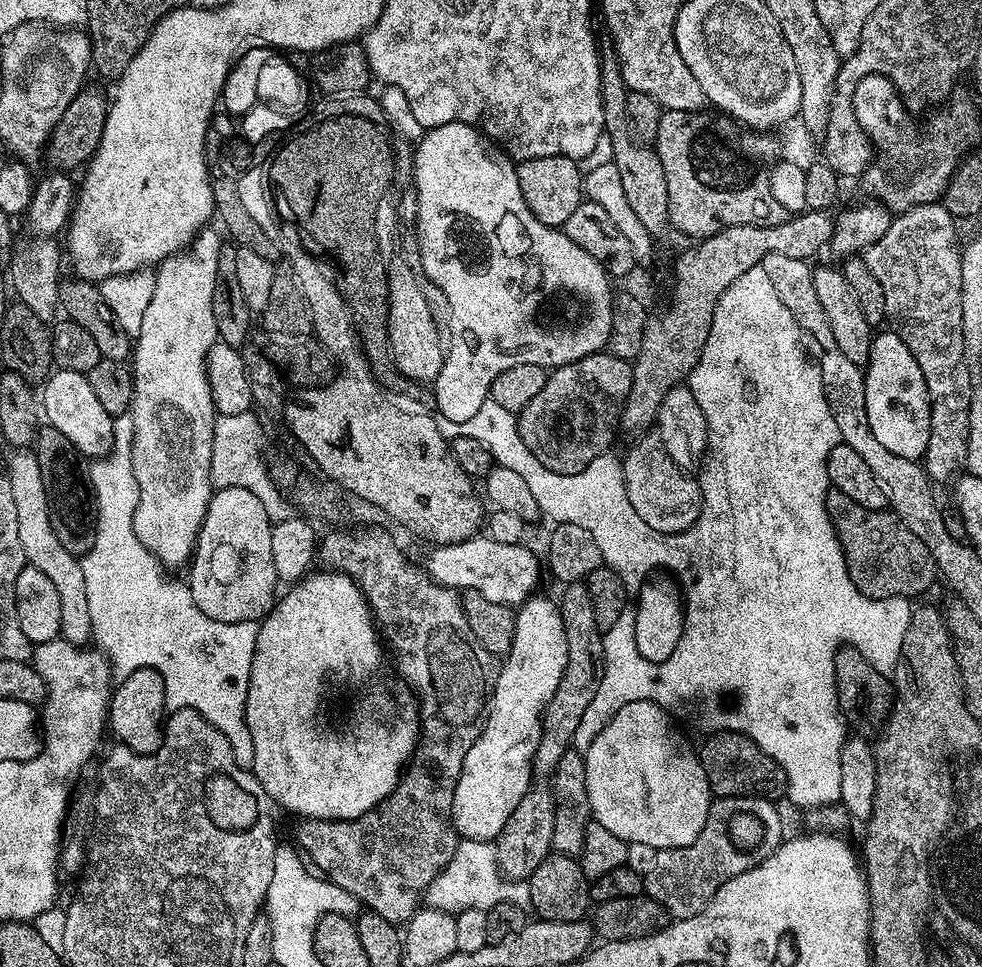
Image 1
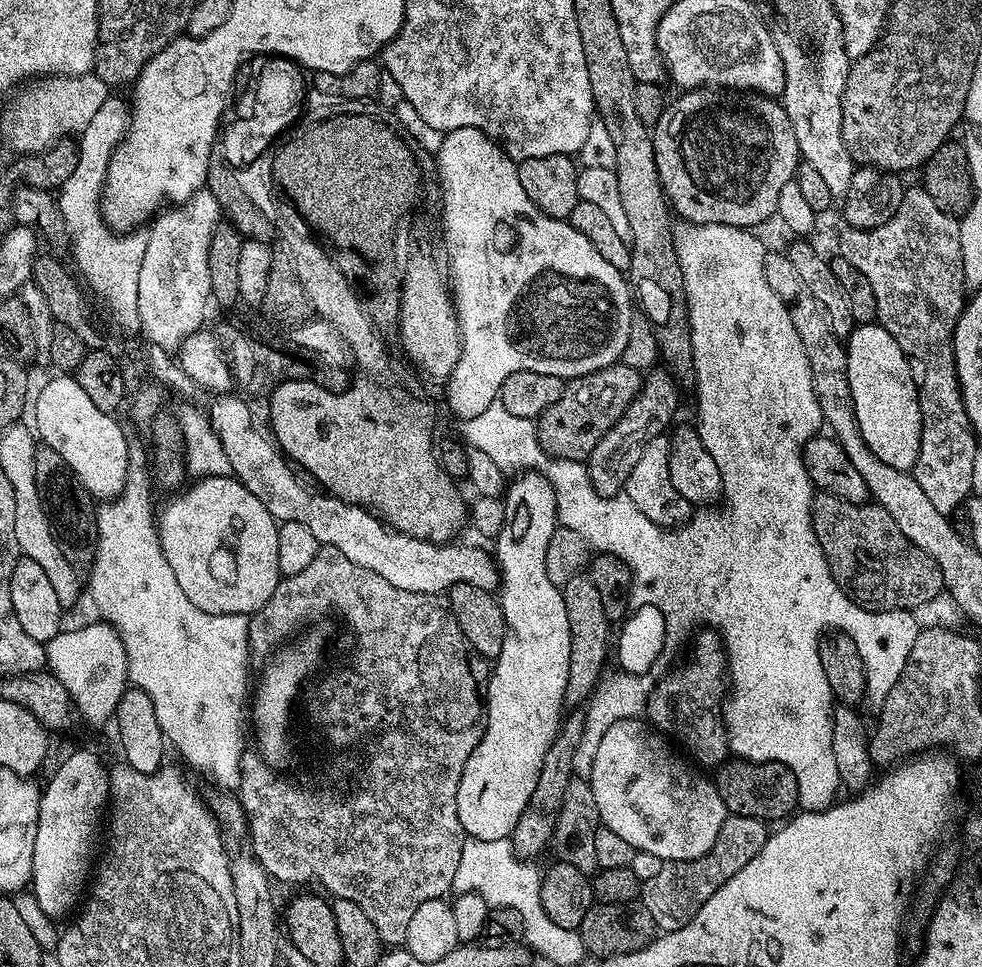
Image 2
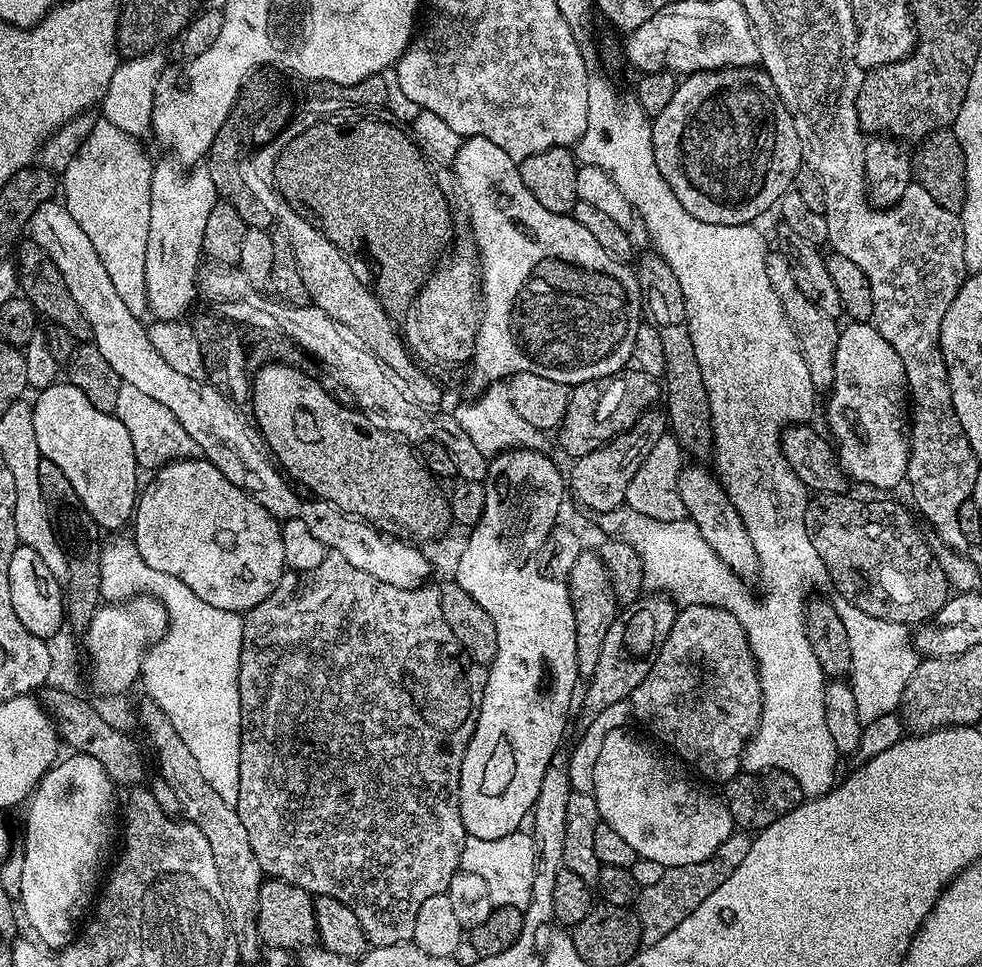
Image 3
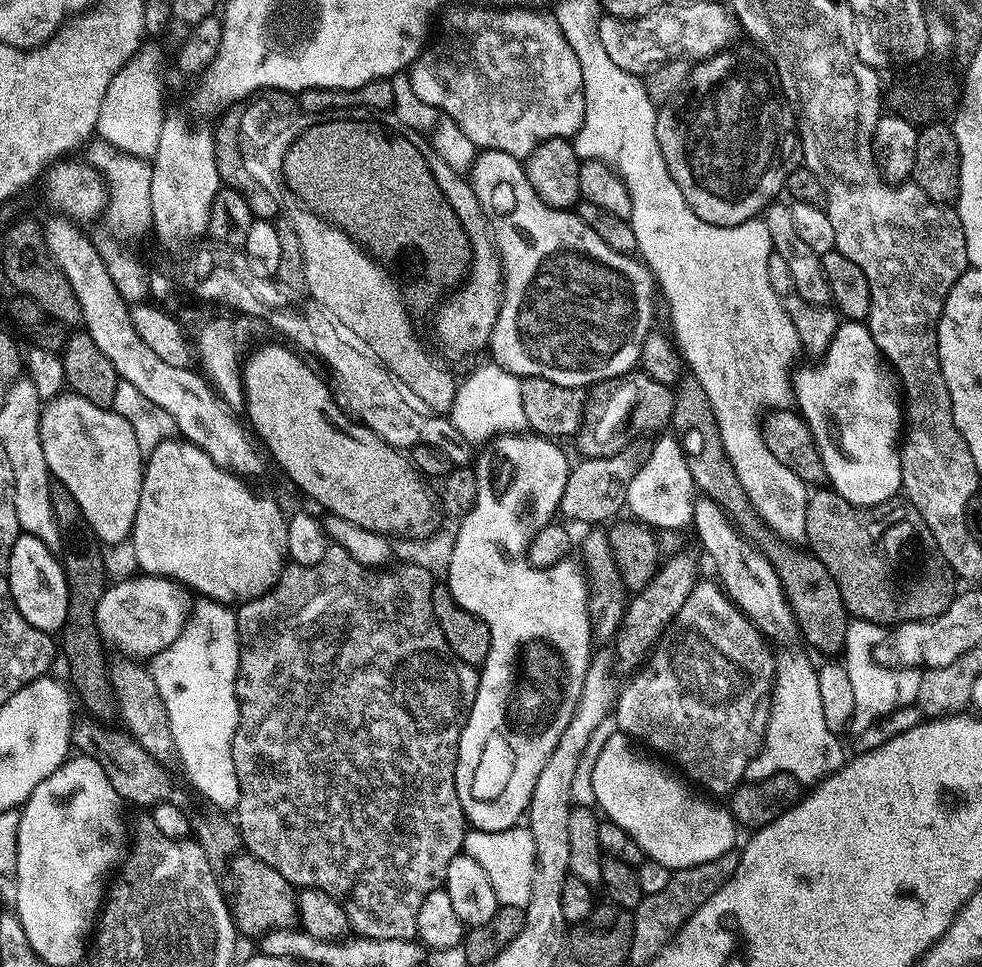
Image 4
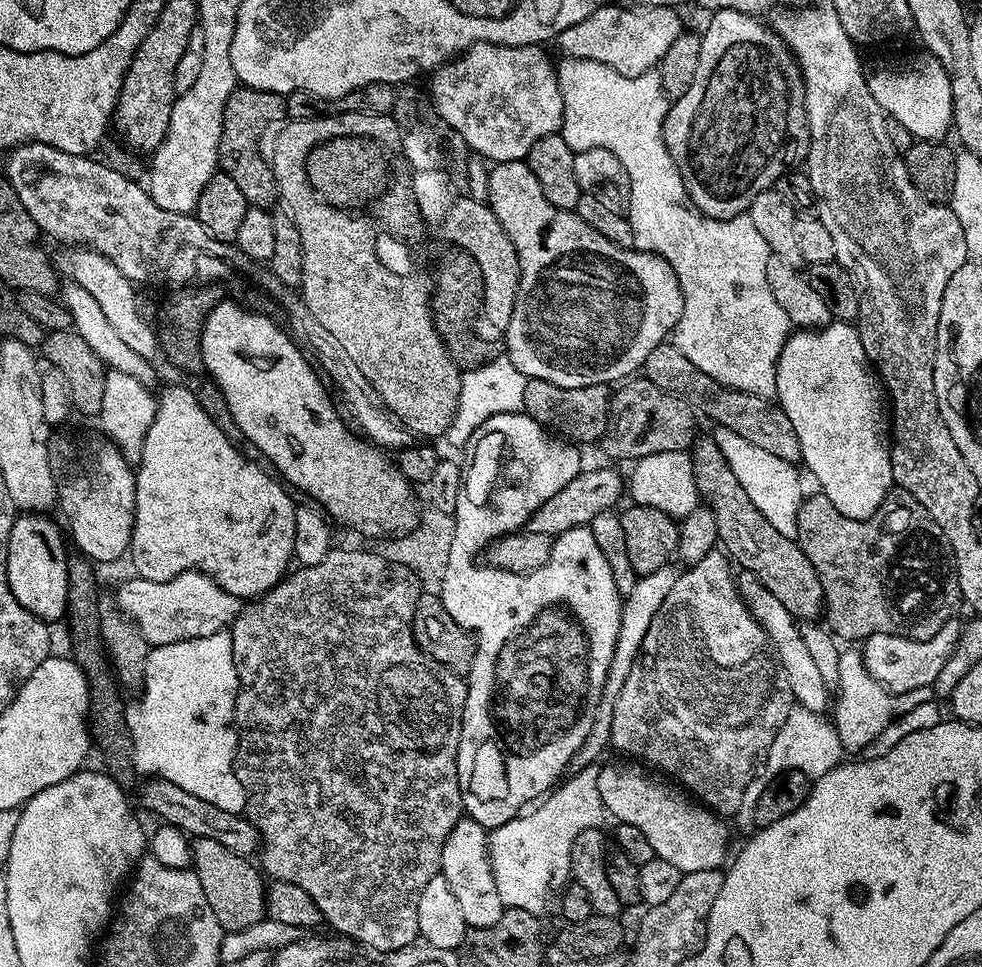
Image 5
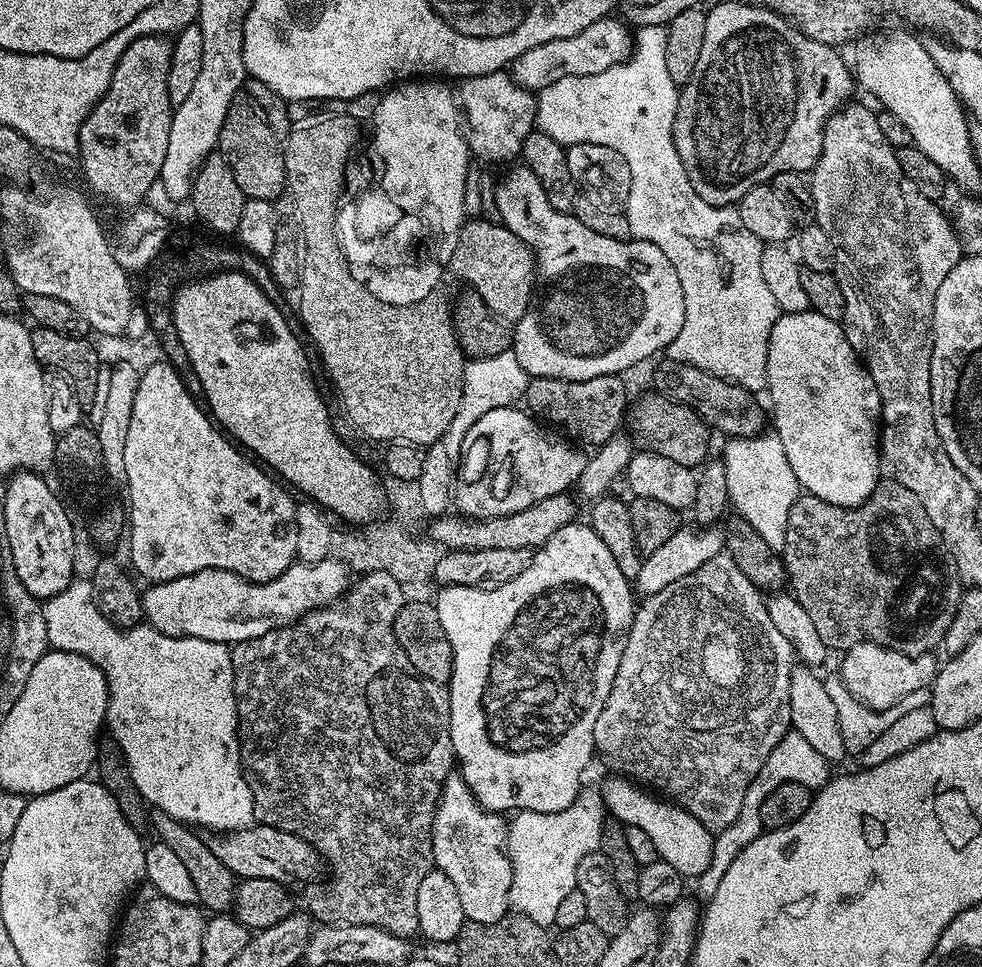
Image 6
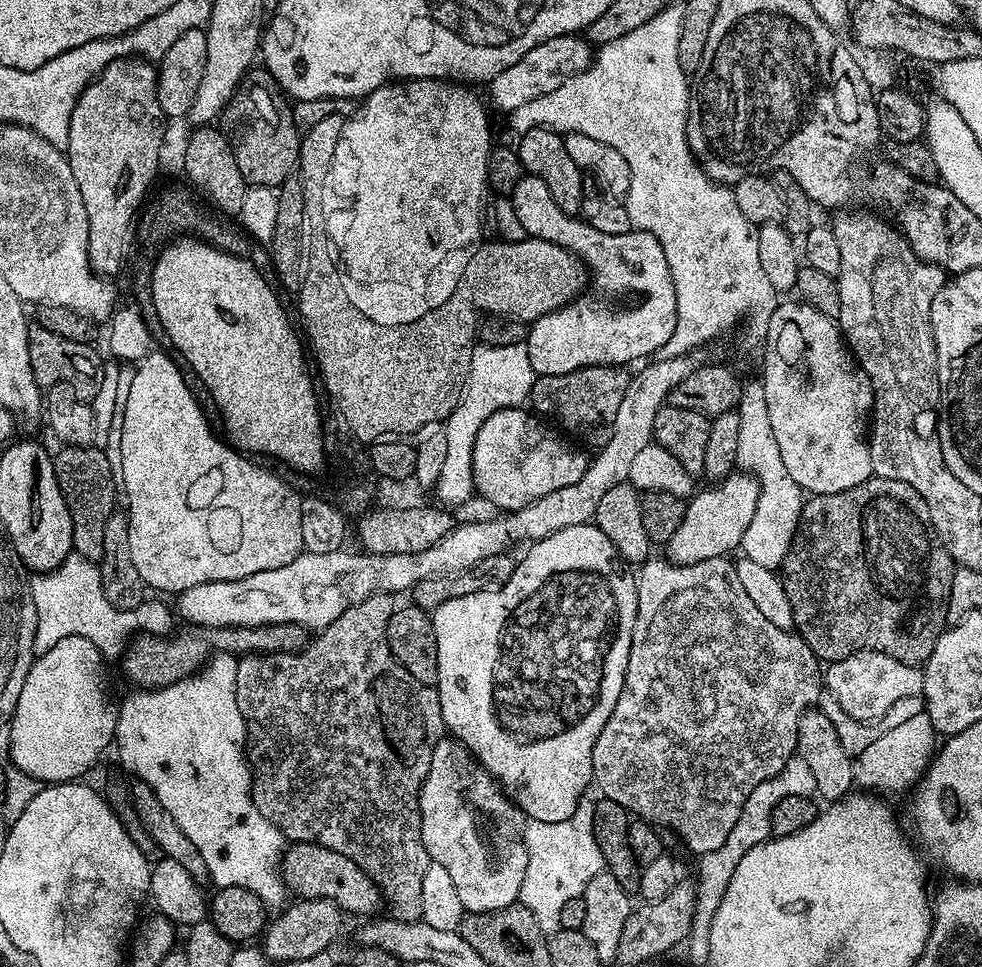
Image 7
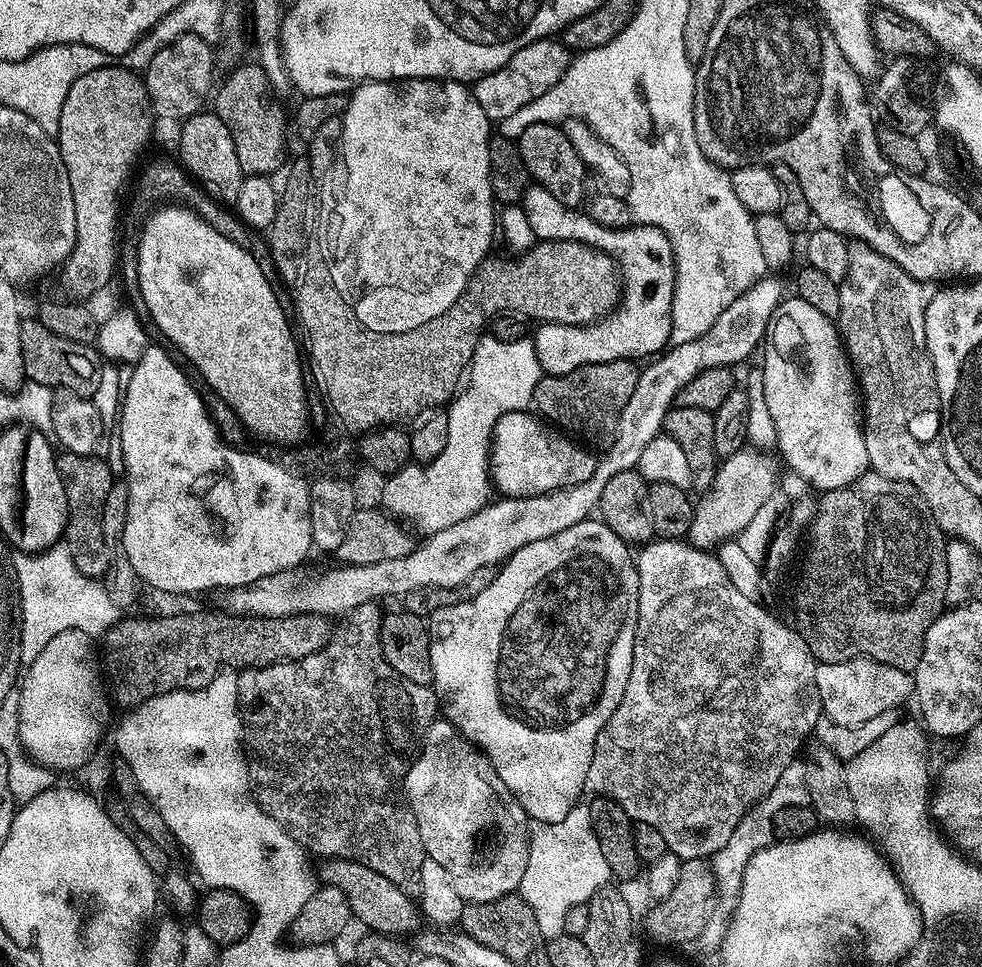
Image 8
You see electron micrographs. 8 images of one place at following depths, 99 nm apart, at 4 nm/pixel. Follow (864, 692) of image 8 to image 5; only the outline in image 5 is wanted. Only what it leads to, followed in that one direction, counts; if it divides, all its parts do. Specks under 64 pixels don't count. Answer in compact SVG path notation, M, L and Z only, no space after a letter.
M950 618L935 634L926 636L923 640L911 640L909 636L874 634L862 644L864 668L873 679L892 693L935 685L938 674L942 674L942 666L946 666L946 658L950 658L950 654L956 649L961 631L961 621Z

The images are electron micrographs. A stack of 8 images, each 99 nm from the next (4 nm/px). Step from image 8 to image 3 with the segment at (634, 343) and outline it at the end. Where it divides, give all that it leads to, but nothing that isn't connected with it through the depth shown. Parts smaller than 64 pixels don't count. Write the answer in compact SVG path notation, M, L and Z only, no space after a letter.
M469 136L461 143L456 159L450 168L455 173L455 187L459 195L464 195L464 204L470 229L470 239L476 243L474 249L478 257L478 279L480 281L480 295L482 297L482 315L480 318L480 329L476 335L476 349L472 355L471 367L476 367L478 375L484 382L500 382L505 378L511 378L519 372L530 374L542 374L542 378L554 378L554 382L562 382L569 386L575 386L587 380L597 380L603 376L617 375L629 367L632 351L634 350L634 338L638 334L638 326L642 322L642 297L640 294L640 283L635 271L628 264L618 262L598 246L598 241L572 217L571 214L563 212L551 212L526 190L526 182L522 182L520 165L517 161L502 150L502 146L494 146L490 138L481 136Z

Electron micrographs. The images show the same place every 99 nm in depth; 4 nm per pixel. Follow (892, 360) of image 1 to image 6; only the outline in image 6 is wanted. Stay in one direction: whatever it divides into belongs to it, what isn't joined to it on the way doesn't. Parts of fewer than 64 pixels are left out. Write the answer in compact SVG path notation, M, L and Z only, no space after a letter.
M811 310L781 314L770 330L766 396L772 399L770 420L776 423L778 447L786 454L786 462L790 462L801 489L843 508L856 508L866 502L882 480L880 395L874 378L850 346L841 321L822 318L822 314Z

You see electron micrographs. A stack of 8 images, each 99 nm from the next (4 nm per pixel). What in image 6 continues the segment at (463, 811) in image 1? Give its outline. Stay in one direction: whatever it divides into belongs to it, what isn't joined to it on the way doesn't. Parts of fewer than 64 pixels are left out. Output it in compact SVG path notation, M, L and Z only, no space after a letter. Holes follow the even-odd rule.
M516 406L495 408L490 410L490 414L482 414L482 418L470 426L467 444L458 464L458 479L454 485L455 507L465 517L505 516L526 510L526 506L530 506L533 500L568 492L571 484L573 487L579 481L582 470L588 465L588 456L580 453L581 449L575 443L549 430L541 421L530 418L527 411L519 412L518 409ZM573 522L562 526L550 542L532 553L530 566L505 584L495 586L449 586L439 593L435 601L438 610L438 622L442 622L442 630L446 630L446 638L452 647L452 677L446 685L450 698L450 738L455 763L459 775L463 776L466 786L474 794L474 798L483 808L501 814L521 812L561 812L570 807L574 798L580 793L584 771L588 763L594 760L594 722L598 722L598 714L602 714L602 706L606 706L606 698L610 698L610 686L614 686L614 674L618 674L618 662L622 662L622 650L626 646L626 638L632 629L634 615L634 588L622 574L618 562L614 562L614 554L598 538L598 534L587 523Z

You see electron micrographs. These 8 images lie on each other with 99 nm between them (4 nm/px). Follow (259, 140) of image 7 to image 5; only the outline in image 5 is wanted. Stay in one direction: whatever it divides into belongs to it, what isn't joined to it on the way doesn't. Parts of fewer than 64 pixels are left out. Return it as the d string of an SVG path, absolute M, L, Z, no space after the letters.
M237 86L230 94L230 98L226 98L218 168L230 178L234 178L238 190L242 190L246 202L253 208L271 209L280 199L280 188L276 185L276 175L272 173L272 167L260 154L258 126L277 119L285 108L285 97L279 92Z

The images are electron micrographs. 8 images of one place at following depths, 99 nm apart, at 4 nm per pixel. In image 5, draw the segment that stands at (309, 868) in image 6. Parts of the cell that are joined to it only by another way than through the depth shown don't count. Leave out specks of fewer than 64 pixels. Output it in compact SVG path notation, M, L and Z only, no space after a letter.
M159 778L153 779L152 784L144 788L144 804L165 824L178 827L192 838L214 838L214 842L222 842L226 850L234 850L234 854L251 857L261 847L260 835L256 828L243 815L226 810L218 810L218 806L210 806L210 802L202 802L202 798L194 798L180 786Z

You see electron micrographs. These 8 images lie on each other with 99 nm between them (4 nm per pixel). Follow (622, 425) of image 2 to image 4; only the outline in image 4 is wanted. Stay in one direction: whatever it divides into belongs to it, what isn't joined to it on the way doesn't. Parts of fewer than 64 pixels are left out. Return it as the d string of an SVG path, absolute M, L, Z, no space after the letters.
M637 442L621 447L620 452L613 456L577 459L577 464L575 461L568 473L566 490L562 490L559 515L565 516L565 521L573 520L576 524L584 524L583 526L600 526L617 519L628 503L630 478L638 474L651 449L651 443Z

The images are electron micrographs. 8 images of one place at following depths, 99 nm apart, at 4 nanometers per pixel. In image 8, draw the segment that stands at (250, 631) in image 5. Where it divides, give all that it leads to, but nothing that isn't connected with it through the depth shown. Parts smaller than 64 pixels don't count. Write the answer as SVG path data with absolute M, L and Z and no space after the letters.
M373 602L363 604L347 613L344 625L337 627L332 639L322 650L310 654L301 660L287 660L281 664L271 664L265 668L249 668L235 677L238 682L238 707L242 717L242 740L246 745L248 762L248 778L260 808L269 813L296 839L300 847L309 854L324 856L334 860L353 860L362 866L370 866L370 870L378 870L382 878L390 878L394 886L403 892L416 894L420 891L420 871L425 860L422 838L418 834L418 822L404 794L404 776L408 765L414 759L414 753L421 743L424 731L432 725L438 716L438 696L429 685L410 682L402 678L386 662L380 649L380 622L382 619L381 605Z

